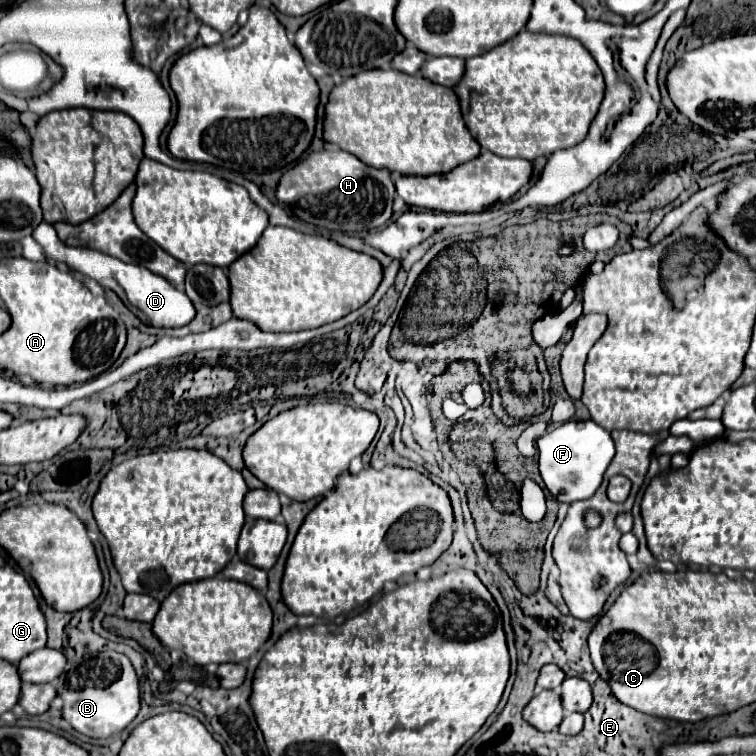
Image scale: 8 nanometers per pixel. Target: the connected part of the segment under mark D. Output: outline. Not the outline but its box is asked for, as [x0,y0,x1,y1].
[33,222,195,328]

